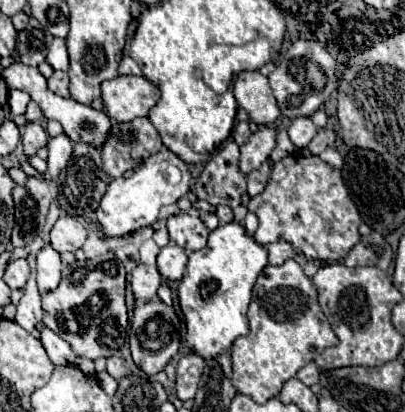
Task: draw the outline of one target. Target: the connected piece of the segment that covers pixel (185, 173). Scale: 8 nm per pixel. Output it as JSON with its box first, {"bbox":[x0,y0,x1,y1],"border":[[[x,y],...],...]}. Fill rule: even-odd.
{"bbox":[95,150,193,236],"border":[[[169,150],[153,154],[135,172],[125,174],[121,178],[113,178],[109,182],[101,206],[95,212],[101,230],[107,236],[125,236],[129,232],[155,224],[161,206],[175,204],[179,198],[183,198],[191,190],[191,182],[193,176],[189,164],[183,162],[179,156],[171,154]]]}

